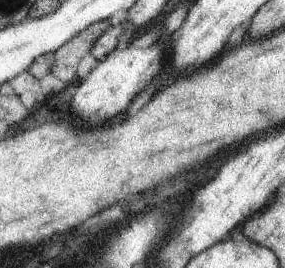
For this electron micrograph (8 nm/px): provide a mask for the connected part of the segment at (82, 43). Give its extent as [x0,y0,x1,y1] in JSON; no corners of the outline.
[51,19,111,83]

